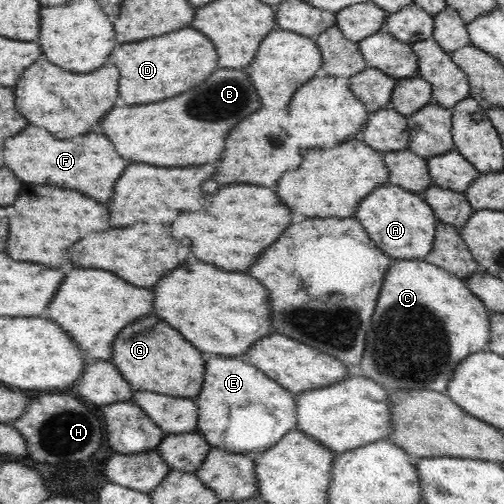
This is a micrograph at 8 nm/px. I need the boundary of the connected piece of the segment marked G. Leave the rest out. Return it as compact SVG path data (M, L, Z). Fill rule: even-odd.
M154 312L137 318L116 333L112 341L112 358L119 373L133 390L157 392L168 396L194 399L204 382L205 362L208 355L192 346L175 328Z

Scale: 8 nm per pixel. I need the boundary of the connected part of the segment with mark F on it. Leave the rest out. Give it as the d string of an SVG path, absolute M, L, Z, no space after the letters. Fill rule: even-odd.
M28 126L4 142L4 166L10 168L25 184L54 185L78 190L102 202L112 198L114 182L128 164L130 160L120 158L104 134L86 134L70 140L58 140L45 128Z

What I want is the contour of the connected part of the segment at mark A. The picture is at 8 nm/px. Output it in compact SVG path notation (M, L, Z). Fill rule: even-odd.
M391 184L378 185L361 200L357 219L367 235L392 259L424 259L431 251L435 225L438 222L431 206L420 194Z

